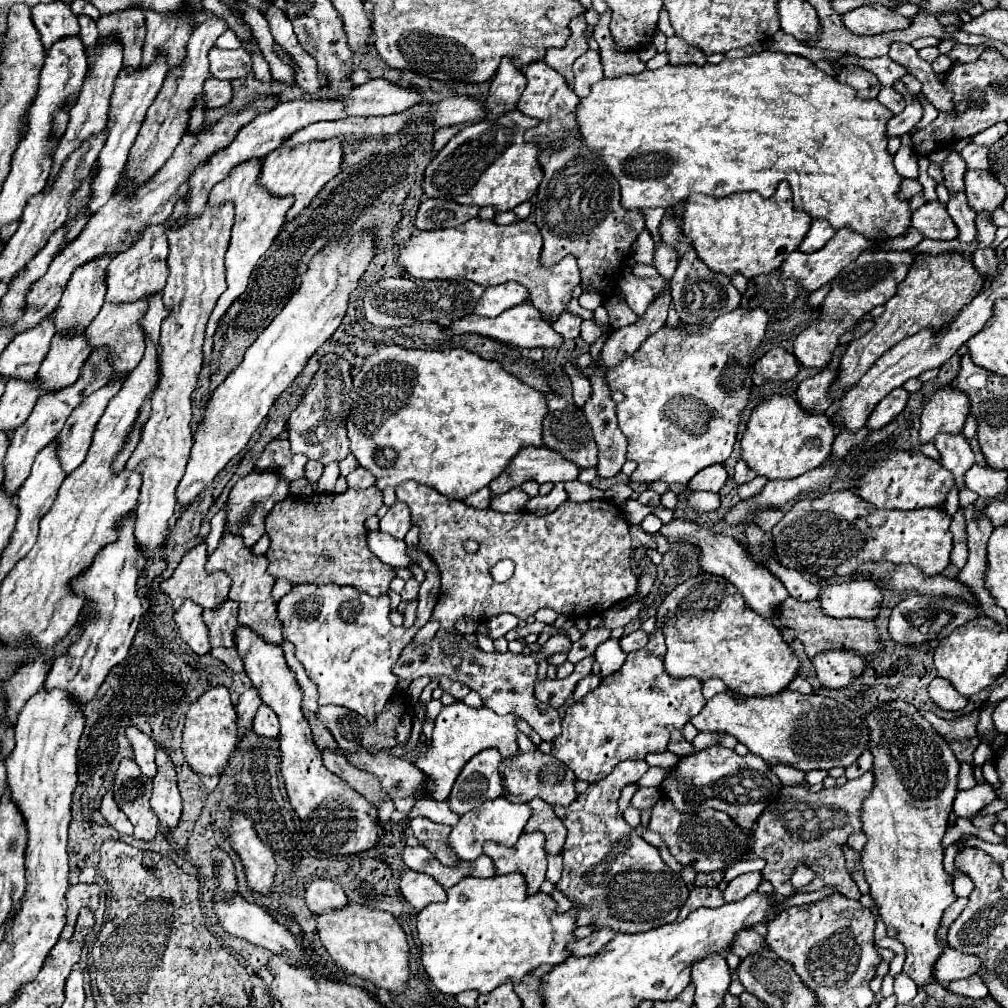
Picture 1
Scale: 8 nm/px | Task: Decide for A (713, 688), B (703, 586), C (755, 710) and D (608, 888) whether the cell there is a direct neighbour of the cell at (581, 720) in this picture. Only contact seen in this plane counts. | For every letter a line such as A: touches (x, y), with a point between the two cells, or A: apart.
A: touches (701, 693)
B: touches (664, 657)
C: touches (700, 711)
D: touches (615, 766)

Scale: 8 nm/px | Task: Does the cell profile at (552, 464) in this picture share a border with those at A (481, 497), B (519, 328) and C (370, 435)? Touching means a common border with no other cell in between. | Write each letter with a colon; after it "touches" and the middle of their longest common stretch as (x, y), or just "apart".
A: touches (491, 490)
B: apart
C: touches (512, 459)

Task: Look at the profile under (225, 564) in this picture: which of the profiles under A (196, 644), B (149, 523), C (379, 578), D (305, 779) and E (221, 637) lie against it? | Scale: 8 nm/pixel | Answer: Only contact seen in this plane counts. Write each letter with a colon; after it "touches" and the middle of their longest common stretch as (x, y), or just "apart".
A: apart
B: apart
C: touches (267, 568)
D: touches (259, 634)
E: touches (237, 608)

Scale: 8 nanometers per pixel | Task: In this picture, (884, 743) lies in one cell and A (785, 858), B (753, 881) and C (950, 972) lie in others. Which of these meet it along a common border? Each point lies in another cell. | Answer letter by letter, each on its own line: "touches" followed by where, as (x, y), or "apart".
A: touches (867, 798)
B: apart
C: touches (934, 965)

